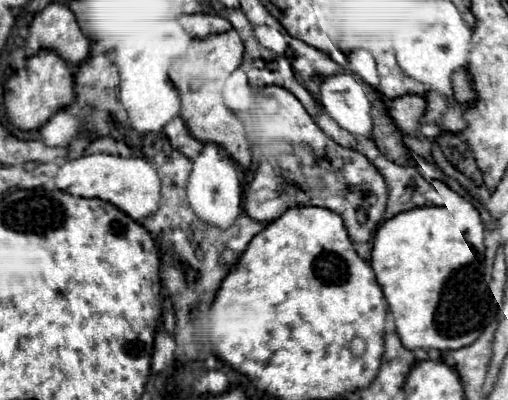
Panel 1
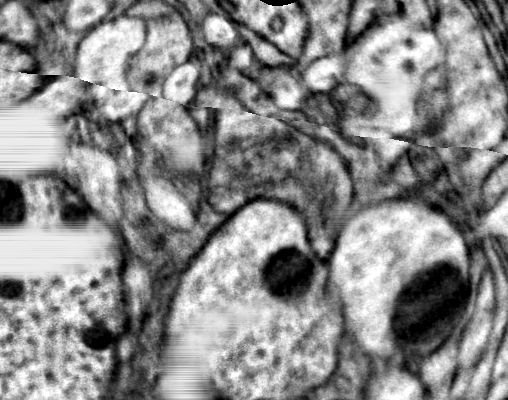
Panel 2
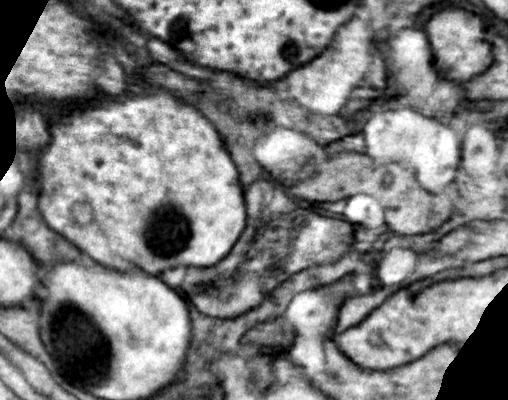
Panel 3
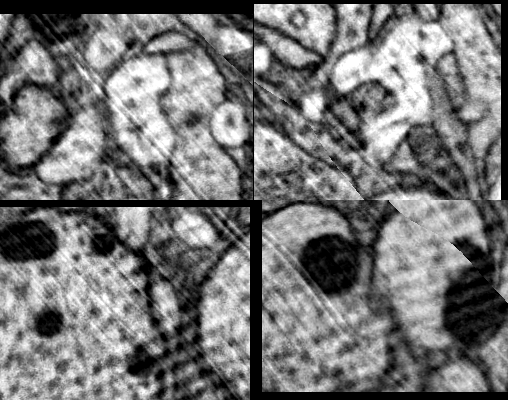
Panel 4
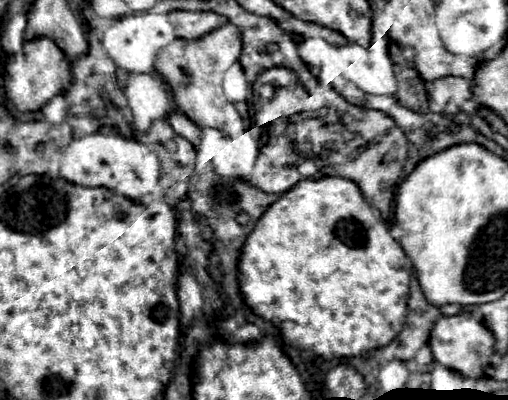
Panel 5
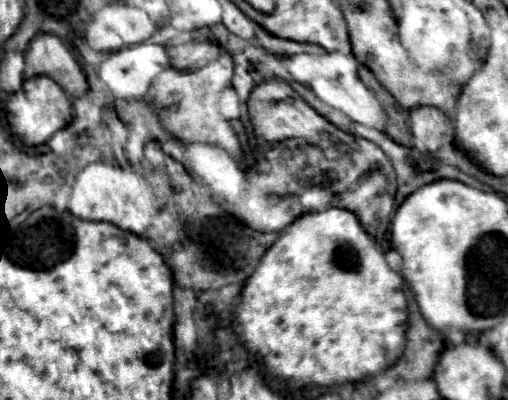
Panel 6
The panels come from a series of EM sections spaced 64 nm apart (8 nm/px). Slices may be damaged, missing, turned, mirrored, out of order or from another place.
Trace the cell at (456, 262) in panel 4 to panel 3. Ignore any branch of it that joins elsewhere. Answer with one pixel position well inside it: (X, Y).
(118, 337)

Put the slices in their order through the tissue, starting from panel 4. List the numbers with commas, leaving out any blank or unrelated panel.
4, 2, 3, 1, 5, 6

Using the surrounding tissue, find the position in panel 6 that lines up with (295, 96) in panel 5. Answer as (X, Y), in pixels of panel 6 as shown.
(296, 109)

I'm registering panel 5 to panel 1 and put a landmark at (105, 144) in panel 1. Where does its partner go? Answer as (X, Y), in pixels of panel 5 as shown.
(108, 129)

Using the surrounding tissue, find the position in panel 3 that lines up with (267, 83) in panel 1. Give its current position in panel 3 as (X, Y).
(358, 242)

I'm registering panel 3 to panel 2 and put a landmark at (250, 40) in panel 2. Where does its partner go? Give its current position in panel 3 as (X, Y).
(374, 298)

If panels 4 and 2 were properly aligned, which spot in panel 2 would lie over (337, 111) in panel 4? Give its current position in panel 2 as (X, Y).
(313, 103)

